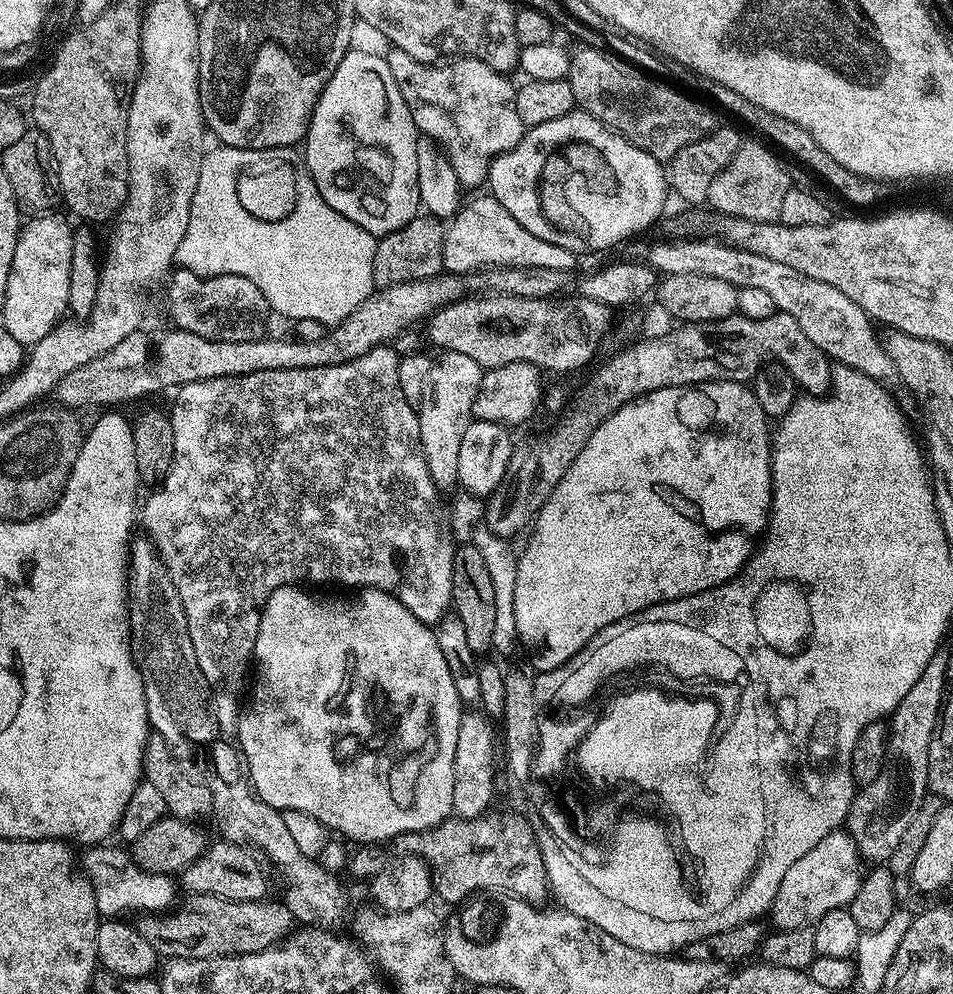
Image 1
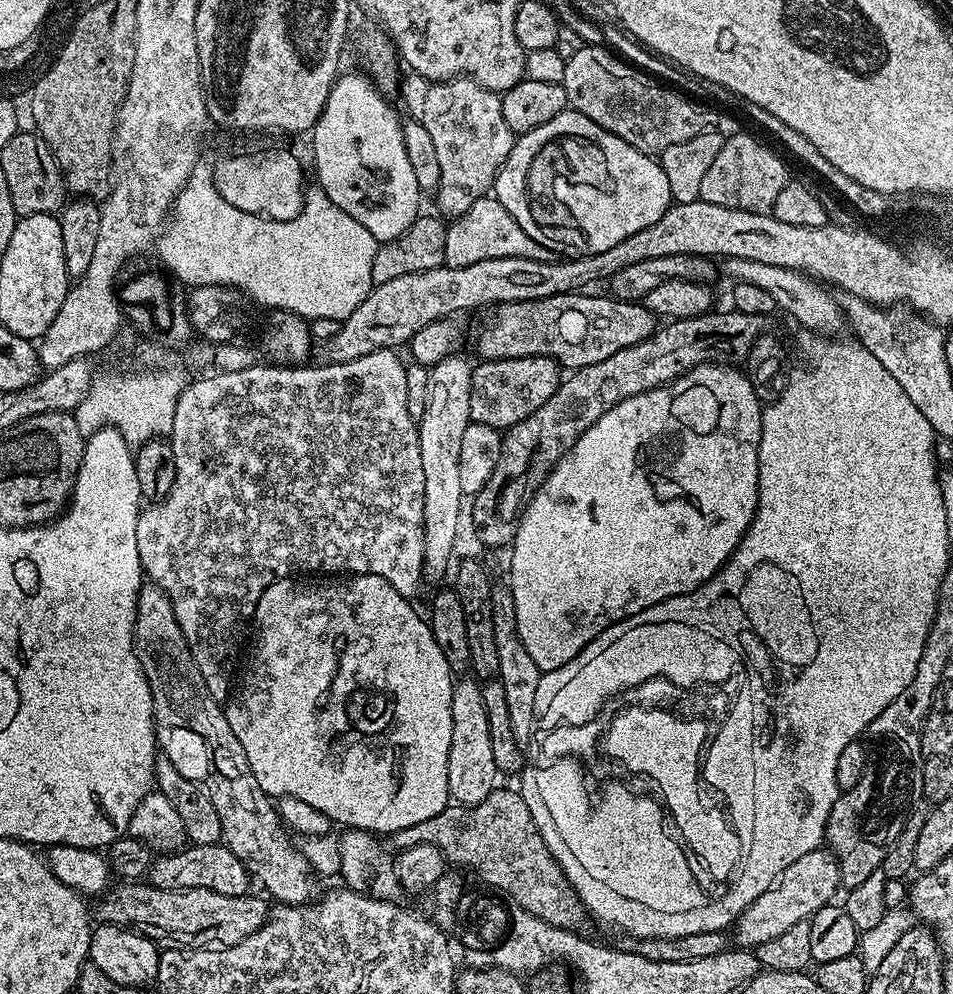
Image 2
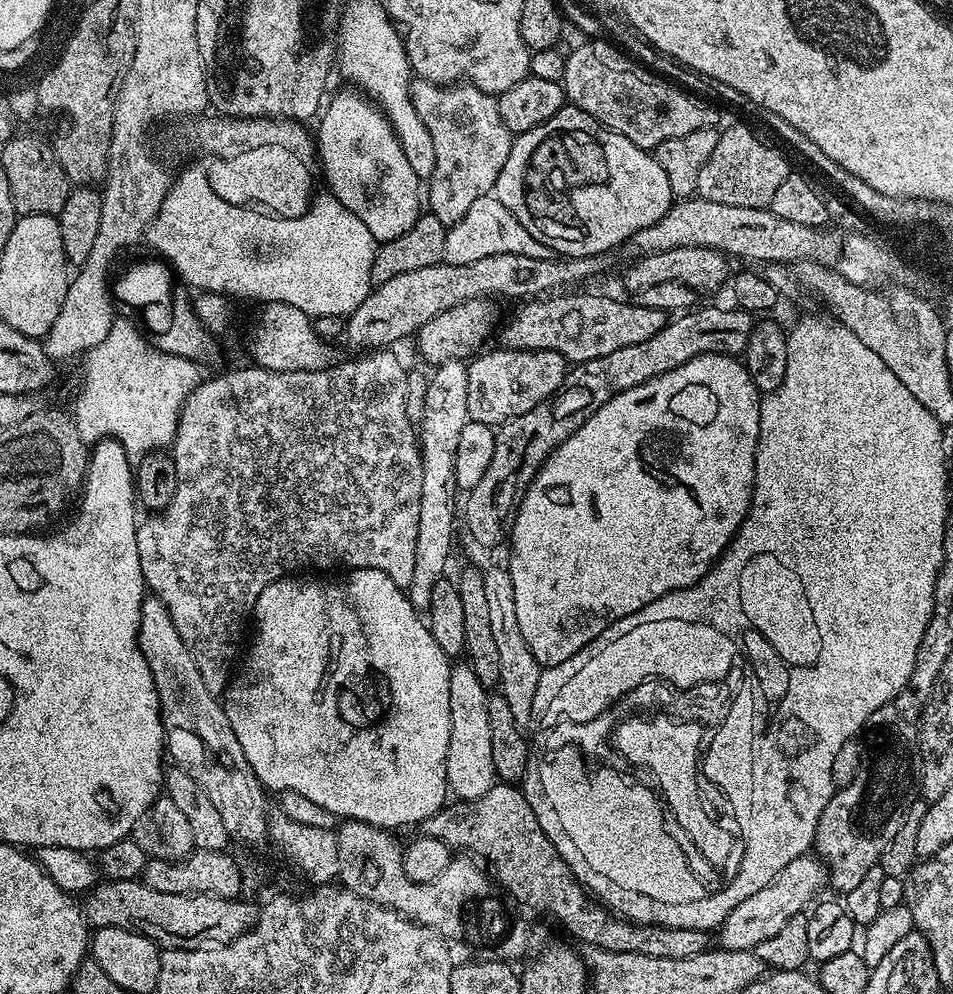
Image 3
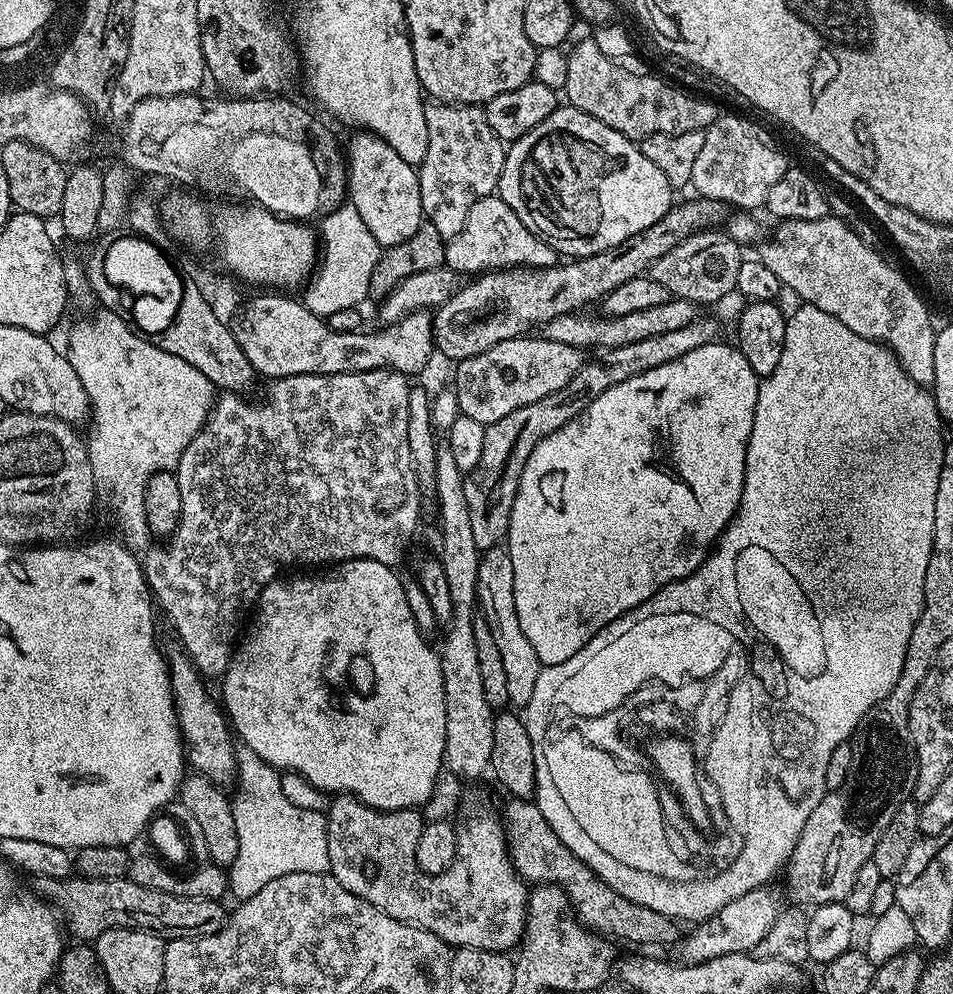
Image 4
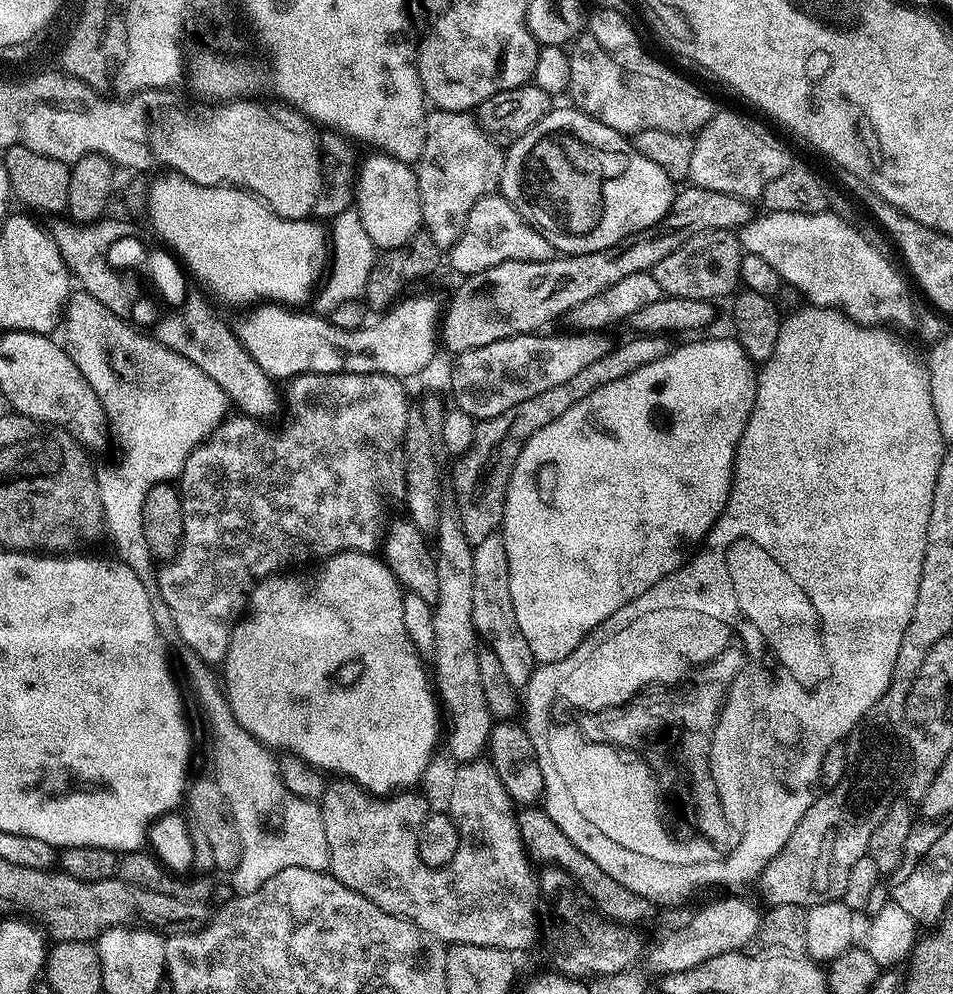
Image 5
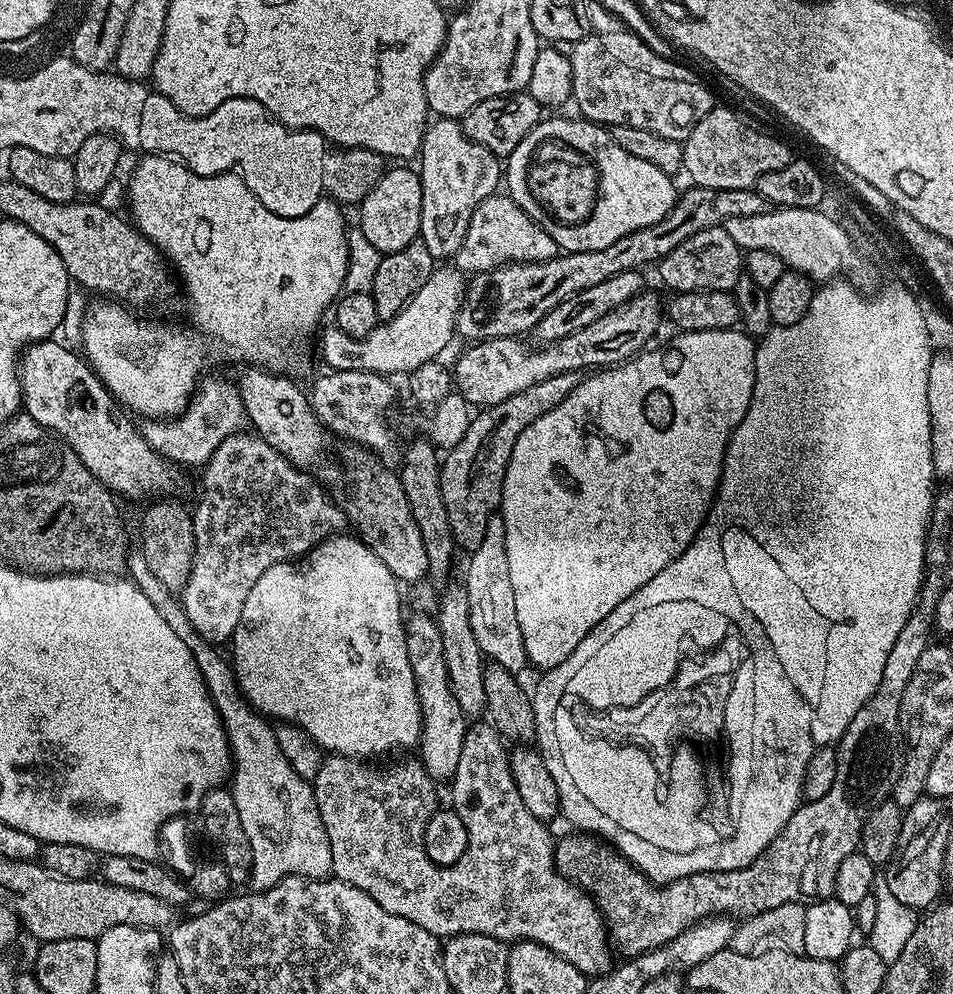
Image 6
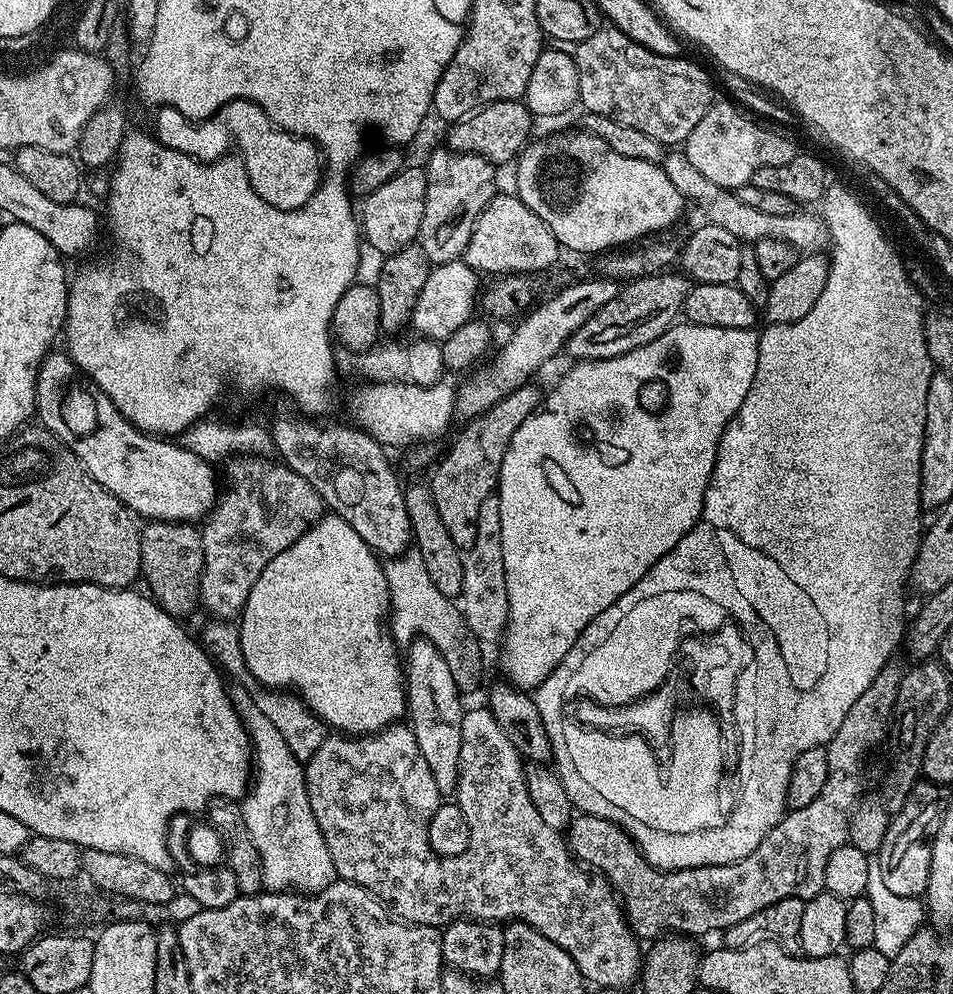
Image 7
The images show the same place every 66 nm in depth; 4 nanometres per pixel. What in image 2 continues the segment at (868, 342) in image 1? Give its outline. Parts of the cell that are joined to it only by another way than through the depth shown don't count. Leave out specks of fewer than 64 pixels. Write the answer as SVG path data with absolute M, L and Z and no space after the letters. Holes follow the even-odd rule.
M727 258L723 261L724 272L736 282L754 282L754 286L767 290L774 298L777 309L788 316L793 316L798 323L810 331L836 332L846 324L846 316L836 305L836 300L831 296L823 283L817 282L803 272L795 272L786 266L770 266L766 262L750 262L750 258Z

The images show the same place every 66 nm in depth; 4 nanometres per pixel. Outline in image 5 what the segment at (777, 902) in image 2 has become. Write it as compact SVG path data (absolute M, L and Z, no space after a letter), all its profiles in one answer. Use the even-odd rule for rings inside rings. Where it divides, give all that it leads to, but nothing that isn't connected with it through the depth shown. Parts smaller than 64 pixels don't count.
M726 896L716 900L705 908L700 908L677 932L664 936L660 944L647 949L644 968L653 972L656 978L663 978L670 974L678 974L678 970L691 970L706 962L706 958L715 958L717 954L730 954L747 949L760 929L761 913L748 900L738 896ZM648 960L648 961L647 961Z

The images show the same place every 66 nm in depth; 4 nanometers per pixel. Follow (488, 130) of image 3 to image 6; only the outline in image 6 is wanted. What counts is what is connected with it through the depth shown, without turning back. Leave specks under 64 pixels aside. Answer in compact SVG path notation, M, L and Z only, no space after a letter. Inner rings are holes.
M436 118L424 129L424 140L418 153L418 171L422 182L422 210L420 211L420 239L430 250L437 262L451 261L458 254L458 246L466 239L466 230L470 227L470 218L474 218L474 210L482 206L486 198L497 195L502 184L502 160L486 146L478 146L470 138L466 138L463 127L452 118Z

